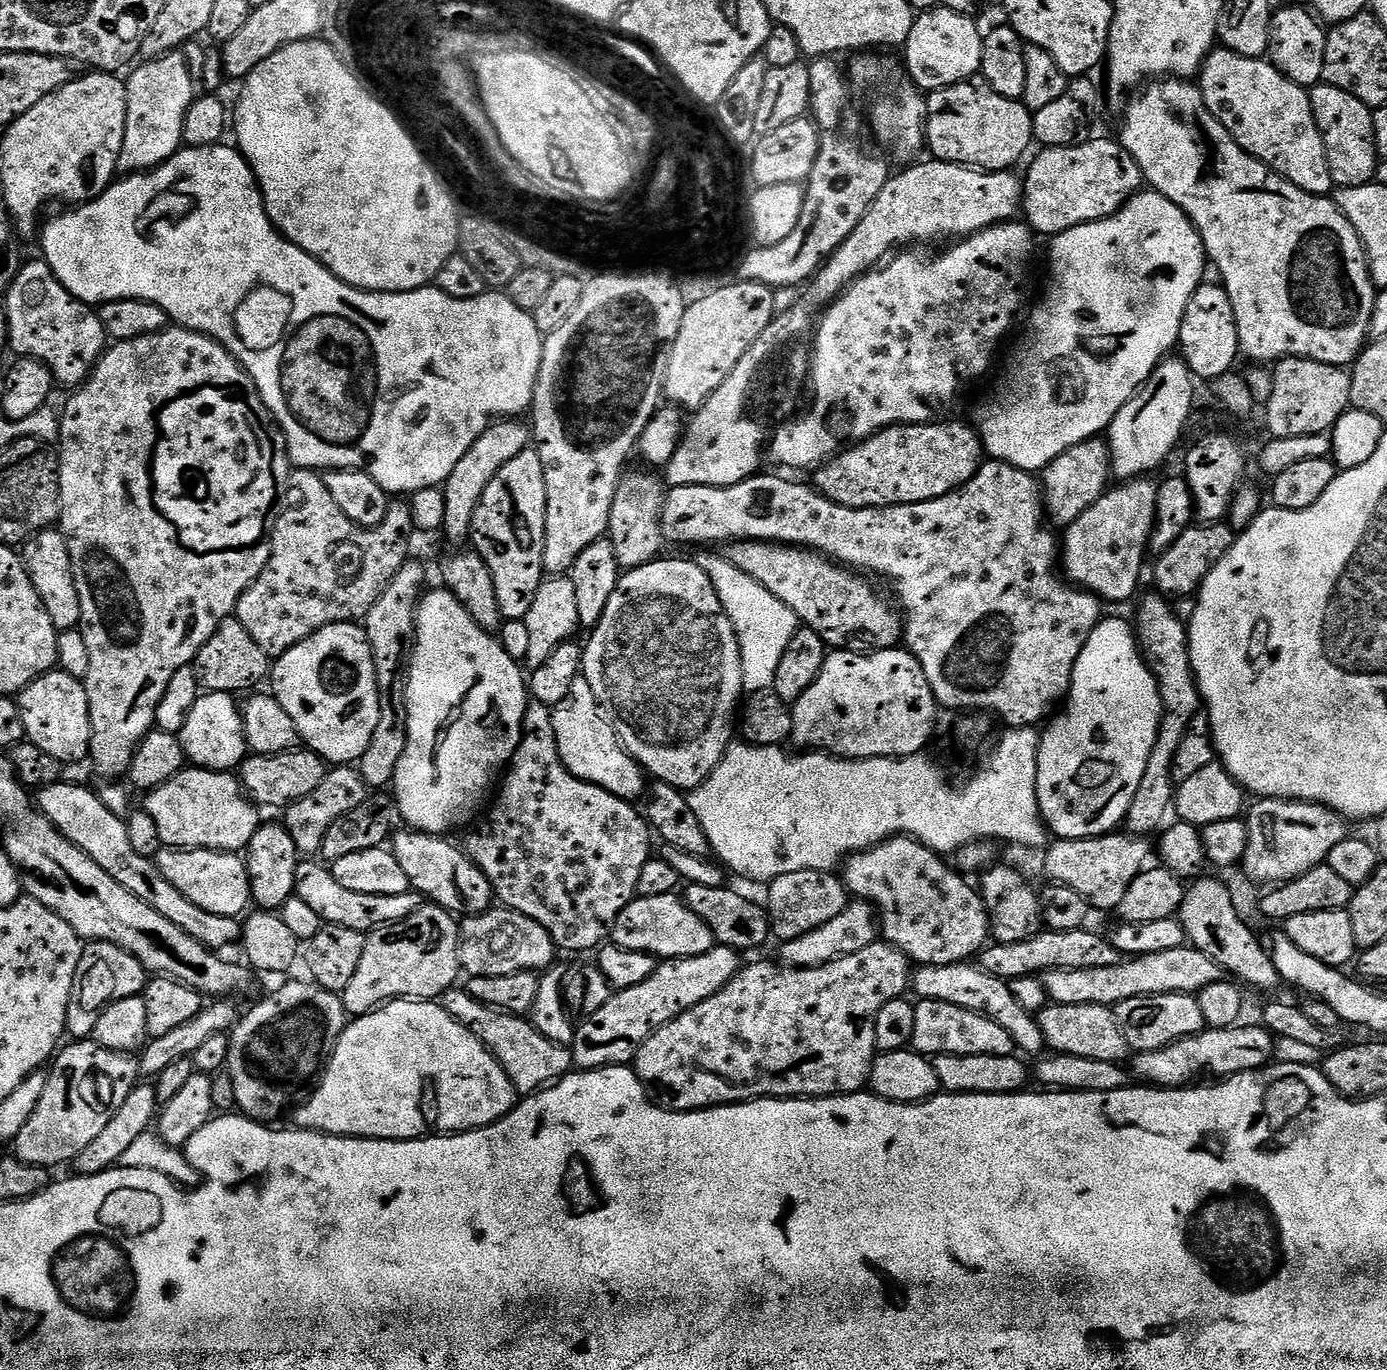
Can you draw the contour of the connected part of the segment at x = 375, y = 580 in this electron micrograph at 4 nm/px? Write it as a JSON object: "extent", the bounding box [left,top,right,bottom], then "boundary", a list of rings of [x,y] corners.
{"extent":[235,470,414,658],"boundary":[[[312,470],[293,471],[292,475],[288,478],[288,489],[284,495],[284,507],[281,508],[280,516],[276,520],[276,525],[272,531],[270,558],[266,562],[266,566],[262,570],[260,577],[241,594],[240,601],[236,604],[235,619],[240,620],[242,626],[246,626],[247,632],[250,633],[250,638],[254,638],[254,642],[258,642],[258,646],[262,646],[262,650],[269,658],[280,657],[287,648],[292,648],[298,642],[310,638],[318,630],[325,628],[327,624],[351,624],[363,621],[365,614],[370,610],[370,606],[374,606],[374,602],[378,602],[382,590],[386,590],[386,586],[392,581],[394,574],[398,574],[400,567],[410,559],[408,543],[411,542],[412,536],[414,537],[414,529],[412,526],[411,507],[389,507],[386,518],[381,524],[377,524],[375,528],[363,528],[362,526],[358,526],[346,514],[342,514],[342,510],[338,510],[338,505],[334,503],[334,498],[330,498],[330,490],[326,490],[323,475],[317,474]]]}

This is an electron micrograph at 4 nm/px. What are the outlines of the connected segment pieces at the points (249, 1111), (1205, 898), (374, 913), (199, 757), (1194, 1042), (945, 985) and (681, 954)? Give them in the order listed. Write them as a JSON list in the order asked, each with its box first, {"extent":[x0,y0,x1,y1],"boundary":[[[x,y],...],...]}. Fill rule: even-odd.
[{"extent":[226,980,346,1122],"boundary":[[[292,980],[237,1019],[228,1036],[226,1075],[234,1082],[236,1108],[250,1120],[272,1122],[312,1094],[346,1027],[343,999],[304,980]]]},{"extent":[1178,878,1282,992],"boundary":[[[1197,878],[1187,885],[1178,913],[1187,943],[1202,950],[1202,954],[1214,958],[1219,968],[1249,989],[1261,988],[1268,992],[1271,988],[1281,987],[1282,981],[1272,961],[1271,951],[1265,945],[1264,948],[1260,945],[1259,938],[1248,929],[1247,922],[1240,917],[1240,912],[1232,901],[1231,890],[1220,880],[1204,879]]]},{"extent":[294,858,422,934],"boundary":[[[308,858],[297,863],[294,895],[302,898],[302,902],[307,902],[323,923],[346,926],[350,930],[367,934],[383,924],[405,920],[407,916],[422,907],[420,893],[411,890],[406,894],[358,894],[358,890],[349,890],[347,886],[341,886],[334,878],[331,867],[323,863],[315,864],[316,862],[315,859]]]},{"extent":[178,692,250,772],"boundary":[[[204,692],[194,702],[194,708],[186,718],[182,730],[178,734],[180,745],[189,765],[197,768],[209,768],[212,772],[232,772],[239,769],[249,755],[250,749],[244,733],[244,713],[241,705],[236,704],[237,697],[230,692]]]},{"extent":[1130,1026,1276,1088],"boundary":[[[1263,1026],[1257,1028],[1209,1028],[1197,1036],[1187,1036],[1162,1050],[1137,1052],[1131,1057],[1130,1068],[1137,1081],[1147,1082],[1162,1088],[1183,1088],[1191,1085],[1195,1076],[1209,1072],[1212,1078],[1227,1078],[1243,1072],[1253,1072],[1267,1068],[1273,1063],[1276,1040],[1271,1032]]]},{"extent":[910,962,1046,1058],"boundary":[[[961,962],[946,966],[925,964],[915,969],[910,988],[913,993],[917,992],[917,997],[920,1000],[950,1002],[954,1006],[974,1010],[978,1014],[998,1022],[998,1026],[1002,1026],[1002,1030],[1006,1030],[1006,1034],[1010,1034],[1010,1038],[1016,1043],[1017,1049],[1025,1057],[1036,1058],[1045,1051],[1046,1045],[1039,1019],[1033,1013],[1022,1010],[1022,1006],[1018,1006],[1009,981],[990,974],[981,968],[979,963]]]},{"extent":[611,895,717,960],"boundary":[[[679,895],[646,898],[645,896],[631,900],[618,914],[612,927],[611,943],[626,950],[638,950],[651,956],[665,960],[681,960],[687,956],[706,954],[717,947],[714,934],[694,910],[684,903]]]}]

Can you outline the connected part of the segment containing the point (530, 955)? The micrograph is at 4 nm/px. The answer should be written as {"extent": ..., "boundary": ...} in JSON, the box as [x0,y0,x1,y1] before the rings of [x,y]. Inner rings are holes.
{"extent":[460,906,558,977],"boundary":[[[493,906],[482,914],[467,917],[460,924],[460,966],[469,977],[497,976],[515,972],[539,973],[553,967],[552,959],[556,955],[558,955],[556,943],[552,941],[547,930],[538,926],[538,922],[526,918],[526,914],[518,914],[512,908]]]}

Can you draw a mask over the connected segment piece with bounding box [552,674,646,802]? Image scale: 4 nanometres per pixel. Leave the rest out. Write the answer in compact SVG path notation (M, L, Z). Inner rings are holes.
M583 674L576 676L574 686L570 686L570 694L561 704L555 705L552 714L556 749L566 770L570 770L570 774L574 774L579 780L604 788L623 800L636 802L639 796L641 799L645 795L646 773L624 748L621 737L616 737L607 718L599 712L601 708L594 690L590 690L590 682L586 682Z

